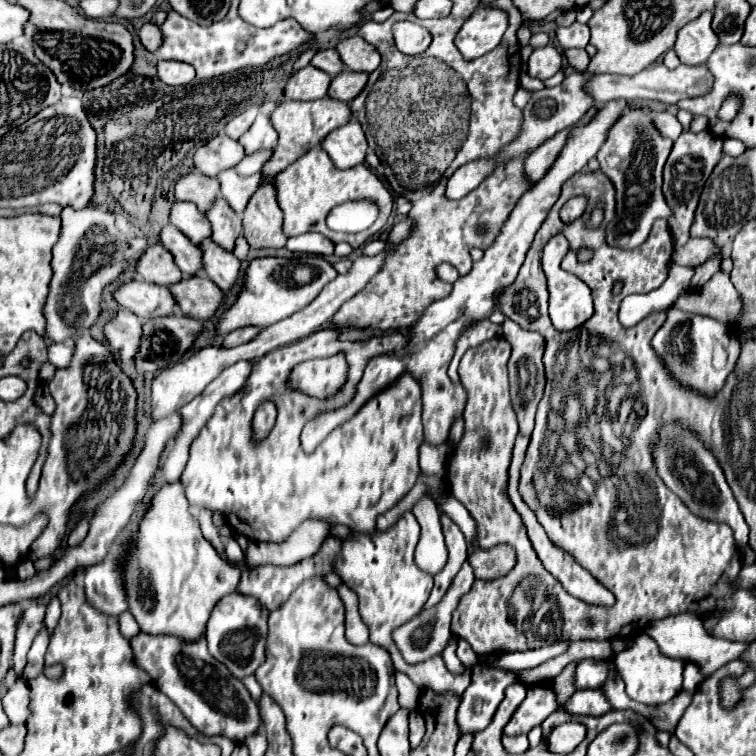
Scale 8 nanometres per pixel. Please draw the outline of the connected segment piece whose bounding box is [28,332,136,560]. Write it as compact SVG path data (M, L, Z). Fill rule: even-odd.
M82 332L76 338L70 364L66 368L56 368L48 388L56 402L56 410L50 416L48 458L42 468L36 504L32 508L36 514L46 514L48 524L34 540L28 554L30 560L46 558L56 550L66 532L70 506L82 492L98 486L106 472L114 470L124 460L124 454L132 448L136 430L136 392L132 382L118 368L110 350L96 342L88 332Z

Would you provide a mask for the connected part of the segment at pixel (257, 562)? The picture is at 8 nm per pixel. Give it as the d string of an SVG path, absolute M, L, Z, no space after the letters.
M314 520L300 524L286 542L276 544L249 540L246 567L251 569L265 564L292 566L304 558L310 558L326 540L328 530L330 524Z

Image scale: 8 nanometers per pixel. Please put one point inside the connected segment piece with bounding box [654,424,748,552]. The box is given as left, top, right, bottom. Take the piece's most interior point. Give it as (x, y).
(687, 467)

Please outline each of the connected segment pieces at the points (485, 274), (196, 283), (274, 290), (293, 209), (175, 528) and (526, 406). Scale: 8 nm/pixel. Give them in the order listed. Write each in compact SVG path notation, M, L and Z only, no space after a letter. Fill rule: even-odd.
M612 100L608 104L604 104L600 108L600 112L594 116L594 120L586 126L580 126L576 130L570 132L568 136L568 142L566 146L562 148L560 156L556 158L554 166L548 170L548 174L538 180L530 192L526 192L516 208L512 210L510 218L506 220L500 236L496 238L496 242L484 252L484 258L480 262L474 262L470 274L466 276L460 276L456 282L454 282L454 288L450 292L450 296L438 300L436 304L430 304L424 312L424 316L412 326L412 338L410 338L410 344L400 350L400 352L394 352L394 354L384 354L384 356L376 356L368 362L366 370L364 370L364 376L356 388L356 396L352 398L352 402L344 408L338 408L334 412L324 412L320 416L316 416L314 420L310 420L304 430L302 430L302 448L304 452L312 452L336 426L340 426L342 422L346 422L348 418L352 418L360 406L372 398L376 392L380 392L382 388L386 388L396 376L400 376L402 372L412 372L412 376L420 382L422 386L422 424L424 429L424 440L432 446L438 446L442 442L446 442L448 438L448 430L454 422L454 418L458 414L462 414L464 410L464 402L466 402L466 392L462 386L458 384L452 384L446 370L448 370L448 364L454 356L454 346L456 346L456 340L462 332L462 328L470 322L476 322L476 320L482 320L486 316L490 316L490 312L494 310L494 300L496 300L496 294L510 286L514 280L516 280L516 274L524 262L524 256L534 240L534 234L538 232L540 224L544 222L548 210L552 208L552 204L558 200L558 194L560 194L560 188L562 184L574 176L576 172L580 172L590 158L596 156L598 148L602 146L604 138L606 138L606 132L610 130L610 126L616 122L616 118L620 116L620 112L628 106L628 102L624 100Z
M206 276L184 278L180 284L170 284L168 290L172 292L182 314L192 318L210 318L222 302L222 290Z
M312 254L312 256L292 258L292 260L288 260L288 258L266 258L266 256L264 258L254 258L254 260L250 260L250 264L246 268L242 290L238 292L234 304L216 320L214 338L220 340L236 328L246 328L246 326L268 328L268 326L272 326L272 324L292 316L294 312L302 310L304 306L308 306L320 294L324 284L334 280L334 278L336 278L336 270L322 256ZM298 264L308 264L312 268L312 282L292 288L292 270Z
M322 146L312 148L304 156L300 156L294 164L290 164L284 172L278 174L276 178L276 188L278 188L278 204L284 212L284 224L282 230L286 236L298 236L304 232L320 232L334 244L338 242L348 242L354 250L360 248L372 234L376 234L388 220L392 212L392 194L384 188L380 178L364 164L358 164L356 168L340 170L332 164L328 154L322 150ZM350 200L372 200L380 208L380 216L376 218L376 224L372 228L360 232L360 234L340 234L334 232L326 226L326 214L330 208L350 202Z
M166 484L150 500L144 516L138 522L138 530L128 540L128 550L120 560L124 568L124 592L128 596L128 610L146 634L176 634L182 640L196 640L206 626L212 606L226 594L236 590L242 574L242 564L232 564L222 558L216 548L202 536L200 522L190 514L190 504L182 486Z
M504 320L502 324L504 330L504 338L510 342L512 346L512 356L508 360L508 378L510 378L510 400L512 400L512 408L518 416L518 424L520 424L520 434L522 436L530 436L532 428L534 428L534 414L536 414L536 406L542 398L544 392L544 384L546 384L546 376L544 376L544 364L542 364L542 354L544 354L544 338L538 332L530 332L524 330L520 326L516 326L512 320Z

